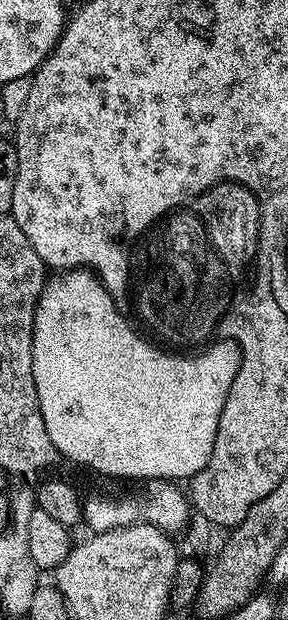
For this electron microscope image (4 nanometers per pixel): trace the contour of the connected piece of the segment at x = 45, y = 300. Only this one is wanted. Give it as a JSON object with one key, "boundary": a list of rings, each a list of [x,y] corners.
{"boundary":[[[88,268],[67,270],[50,277],[41,289],[41,299],[37,301],[33,317],[33,375],[35,388],[41,395],[41,415],[43,424],[47,424],[47,436],[51,436],[51,444],[55,444],[58,455],[62,459],[70,458],[81,466],[90,466],[97,474],[106,474],[109,478],[141,478],[152,480],[192,480],[207,464],[211,456],[211,448],[215,448],[215,432],[219,428],[219,416],[223,412],[223,404],[227,404],[227,392],[231,392],[231,384],[235,380],[235,372],[239,372],[241,349],[232,340],[217,342],[214,346],[206,345],[202,354],[194,358],[180,358],[180,353],[164,354],[156,350],[149,342],[144,342],[133,331],[133,326],[121,315],[118,303],[105,290],[101,279]]]}

